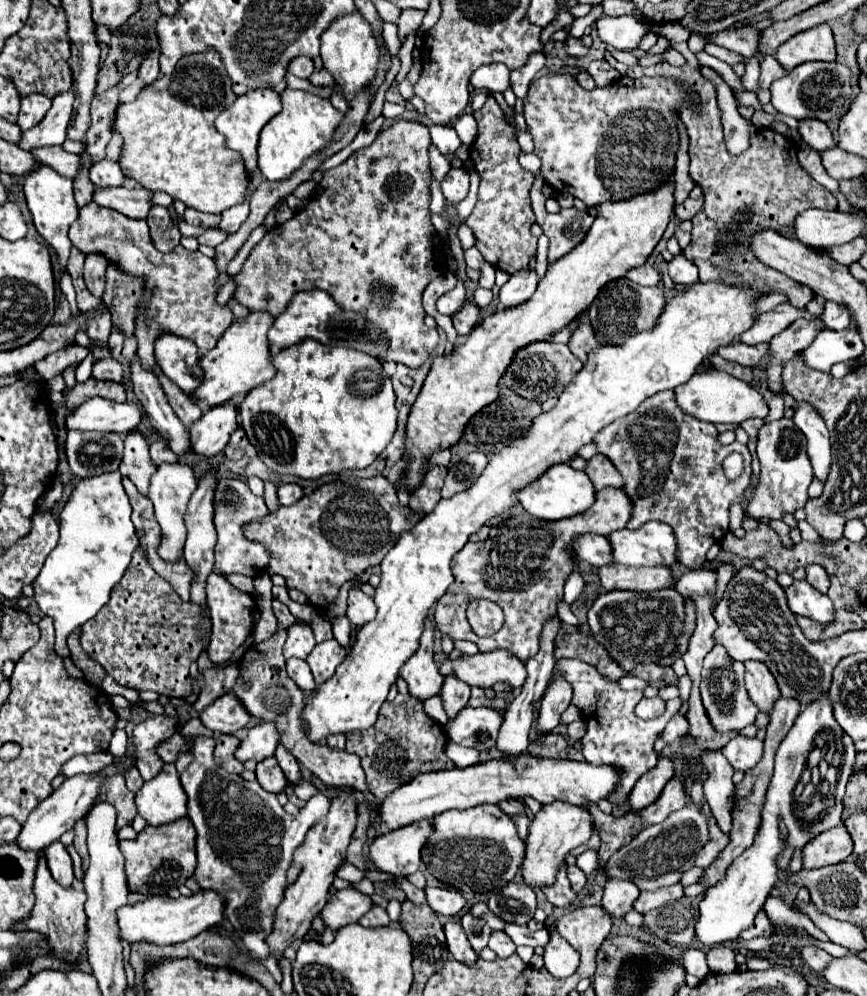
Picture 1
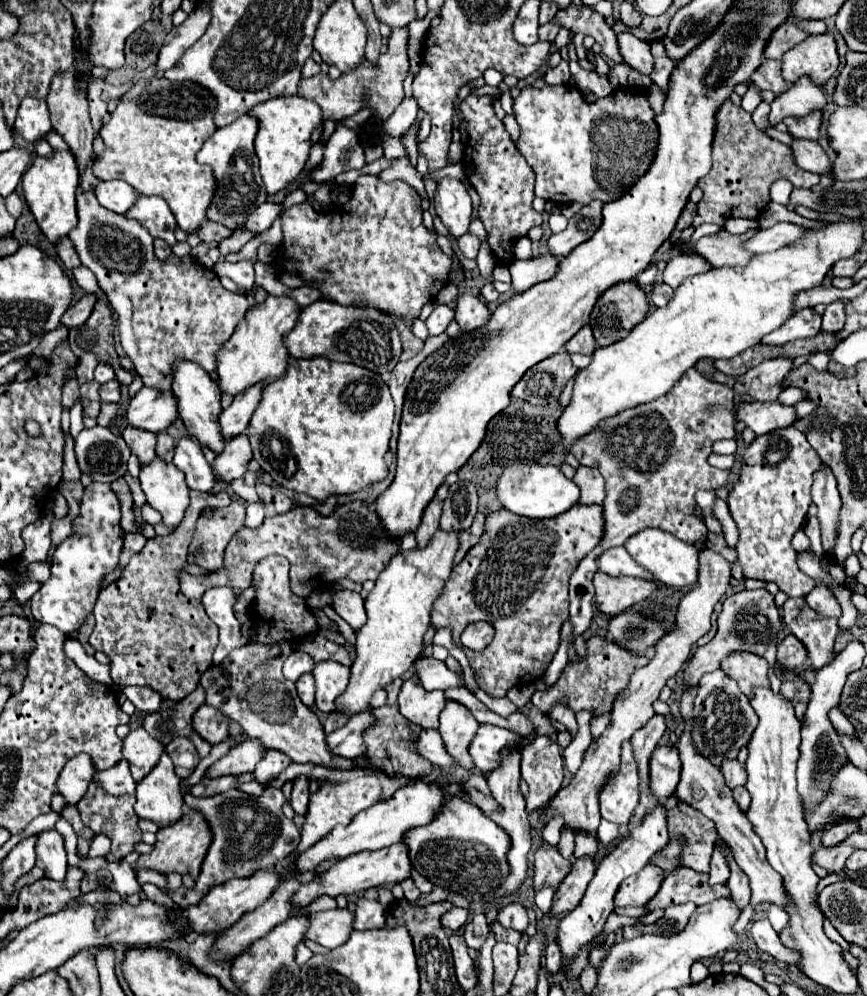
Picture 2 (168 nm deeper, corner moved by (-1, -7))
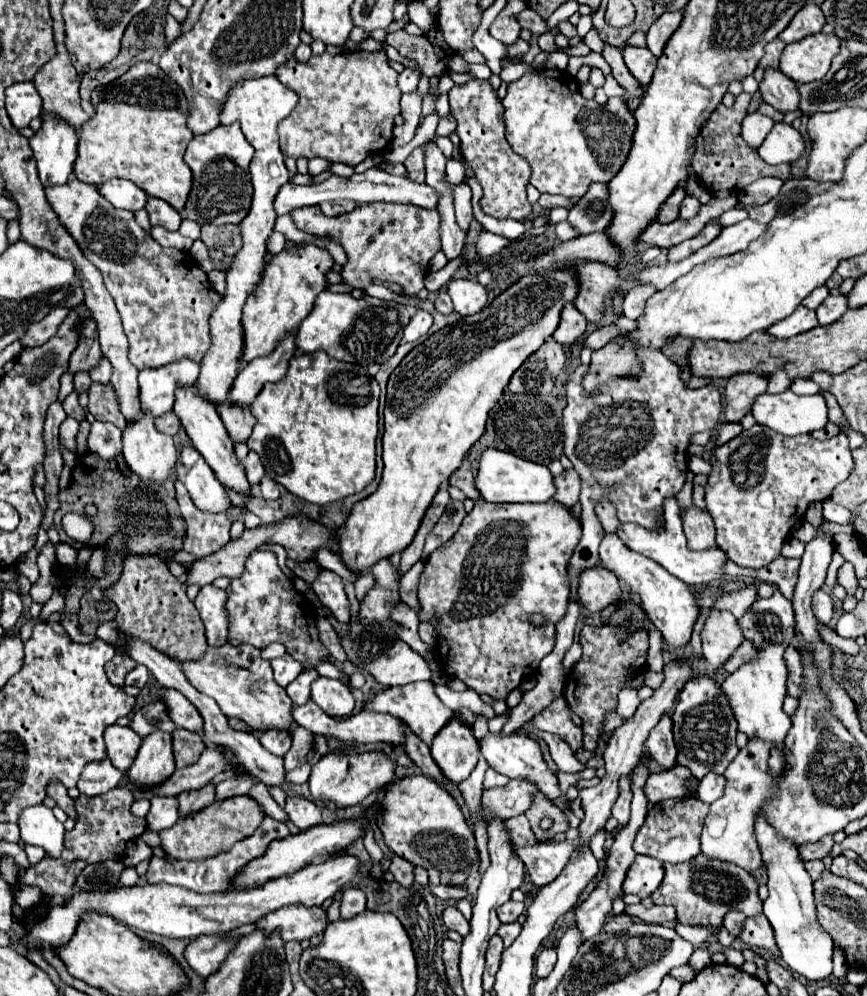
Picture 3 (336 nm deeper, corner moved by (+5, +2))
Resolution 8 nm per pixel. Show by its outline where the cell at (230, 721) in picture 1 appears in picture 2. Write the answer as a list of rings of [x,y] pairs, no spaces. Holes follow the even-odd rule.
[[[203,704],[201,710],[193,714],[193,730],[209,744],[219,744],[229,736],[229,720],[213,706]]]

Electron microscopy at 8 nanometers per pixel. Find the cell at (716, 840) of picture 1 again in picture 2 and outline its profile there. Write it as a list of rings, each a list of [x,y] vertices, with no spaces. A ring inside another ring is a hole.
[[[679,804],[677,808],[667,812],[667,828],[669,838],[685,840],[683,854],[679,854],[681,866],[697,872],[709,872],[713,844],[719,836],[715,830],[715,822],[699,814],[699,810],[695,808]]]

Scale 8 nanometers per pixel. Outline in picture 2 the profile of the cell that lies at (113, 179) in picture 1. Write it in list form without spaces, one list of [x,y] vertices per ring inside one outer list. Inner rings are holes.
[[[123,180],[99,182],[95,186],[95,196],[101,206],[105,206],[107,210],[117,212],[117,214],[127,214],[127,210],[131,210],[131,206],[135,206],[135,202],[139,198],[135,188],[131,188]]]

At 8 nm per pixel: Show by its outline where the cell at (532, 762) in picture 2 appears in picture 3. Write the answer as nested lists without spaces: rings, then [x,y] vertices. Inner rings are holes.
[[[511,779],[505,787],[495,787],[485,791],[483,793],[485,821],[489,821],[489,817],[509,819],[523,815],[531,807],[533,797],[537,793],[539,793],[537,785],[525,779]]]

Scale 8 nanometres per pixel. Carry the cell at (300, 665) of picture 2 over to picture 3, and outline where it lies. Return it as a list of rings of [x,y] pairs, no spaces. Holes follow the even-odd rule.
[[[283,655],[279,659],[271,659],[271,667],[273,667],[273,677],[279,685],[287,687],[301,671],[303,671],[303,665],[293,659],[291,655]]]

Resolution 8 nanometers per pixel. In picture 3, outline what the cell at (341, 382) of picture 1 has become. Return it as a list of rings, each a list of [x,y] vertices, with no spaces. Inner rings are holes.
[[[301,353],[301,355],[295,355],[289,363],[289,371],[287,375],[277,381],[277,383],[269,383],[261,389],[261,393],[255,397],[255,401],[251,403],[251,413],[255,415],[257,423],[253,427],[253,433],[247,441],[247,447],[257,451],[259,457],[261,457],[261,463],[267,471],[267,475],[277,481],[279,485],[283,485],[287,491],[291,491],[293,495],[309,501],[309,503],[315,503],[315,505],[327,505],[327,503],[333,503],[337,499],[343,499],[347,495],[353,495],[353,493],[359,493],[367,483],[373,481],[375,477],[375,439],[377,439],[377,433],[379,433],[379,415],[377,415],[377,407],[379,407],[379,383],[375,377],[369,377],[369,375],[361,375],[355,371],[355,367],[351,363],[345,363],[345,361],[337,361],[333,357],[329,357],[327,353]]]

